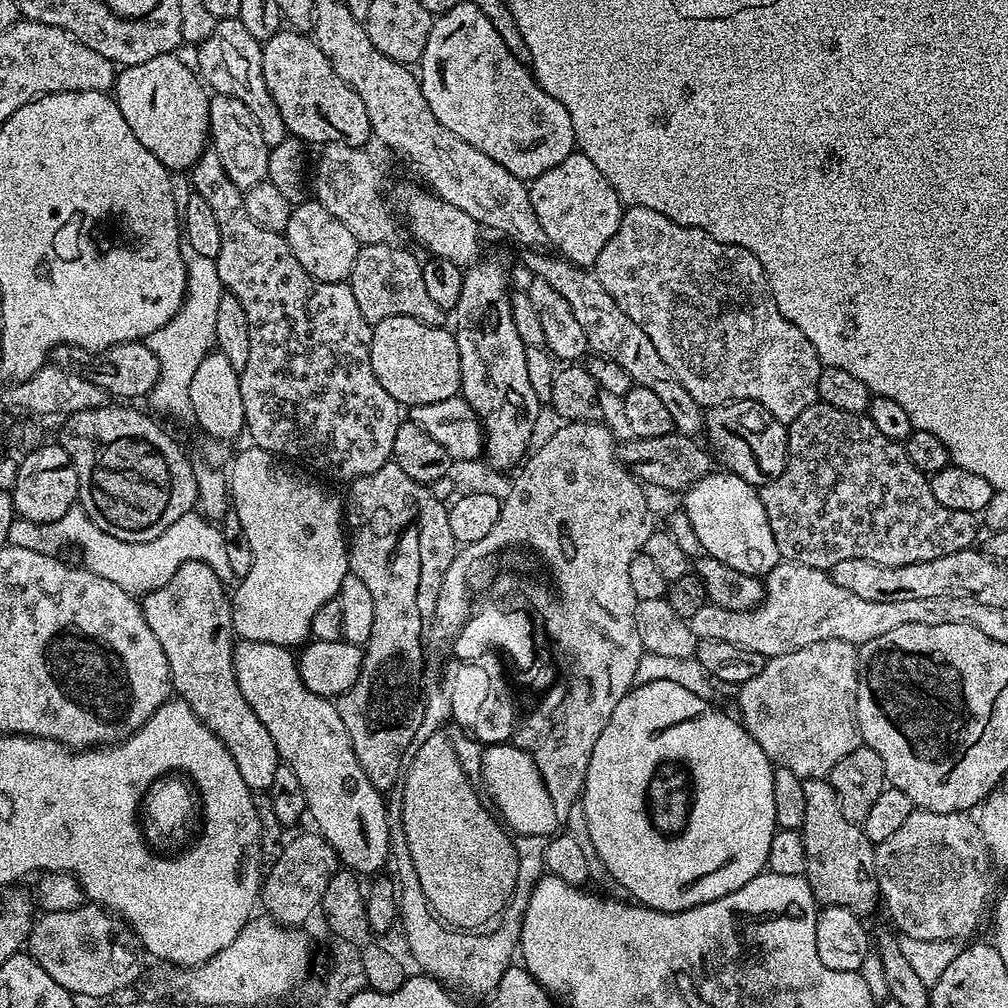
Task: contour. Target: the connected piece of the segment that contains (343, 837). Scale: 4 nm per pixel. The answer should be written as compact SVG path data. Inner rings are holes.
M240 640L232 653L238 690L250 702L250 710L258 714L258 722L270 730L281 761L298 774L308 803L307 815L316 823L315 831L336 851L345 869L357 874L379 873L379 868L390 860L388 806L385 797L366 778L335 703L308 689L301 665L296 665L289 649Z

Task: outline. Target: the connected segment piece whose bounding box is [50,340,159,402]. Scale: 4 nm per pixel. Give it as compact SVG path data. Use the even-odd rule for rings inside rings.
M135 340L125 344L115 344L101 352L85 352L82 348L61 346L50 353L51 363L59 368L82 370L94 386L102 386L109 397L132 402L135 396L147 397L158 382L158 358L148 349L147 343Z

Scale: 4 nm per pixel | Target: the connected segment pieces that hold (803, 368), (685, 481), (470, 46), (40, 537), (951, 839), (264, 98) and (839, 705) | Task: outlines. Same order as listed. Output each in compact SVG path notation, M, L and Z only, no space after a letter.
M632 206L620 219L618 230L614 230L614 238L610 238L606 246L602 246L602 254L598 254L594 271L598 282L606 286L606 294L610 294L610 298L614 298L614 302L618 302L618 306L622 306L622 310L626 310L626 314L630 314L630 318L634 318L634 322L638 322L638 326L646 330L646 338L654 342L662 362L666 362L666 366L674 370L678 382L682 382L682 386L690 390L690 398L694 398L694 402L698 402L701 408L707 410L717 408L720 404L728 404L732 400L749 400L758 402L766 410L770 410L774 418L778 418L787 426L794 418L798 418L798 414L802 414L802 410L806 410L806 406L817 403L818 378L822 367L818 354L814 346L810 346L810 338L806 338L806 334L802 334L802 330L798 330L798 326L794 326L794 322L790 322L778 310L768 279L762 270L762 262L758 262L758 258L754 258L750 250L742 246L718 242L714 237L707 236L700 228L682 226L666 218L666 214L658 214L658 210Z
M673 430L670 434L662 434L662 438L628 438L625 444L619 445L618 455L621 464L645 485L653 484L656 488L669 488L679 493L713 471L713 453L700 442L699 439Z
M462 2L433 19L430 38L426 38L426 50L422 50L418 65L418 79L434 118L450 134L470 142L474 150L482 150L486 158L494 158L498 166L510 170L520 180L531 182L546 174L546 170L554 170L576 148L574 126L570 126L566 106L546 94L529 65L515 60L486 14L471 2Z
M74 506L66 510L62 518L54 518L54 522L45 524L13 519L8 531L8 544L22 546L22 550L38 550L38 554L47 556L56 556L63 548L77 548L84 559L81 560L83 567L98 574L98 578L107 578L114 582L114 586L122 586L122 590L133 594L147 594L166 586L178 568L191 560L206 562L225 586L235 585L238 580L226 554L223 531L196 510L182 514L178 522L173 522L162 535L150 542L122 542L122 538L114 538L114 534L98 530L86 510Z
M916 808L891 838L875 845L876 877L882 904L883 907L888 907L893 922L897 924L895 927L904 936L915 940L956 940L960 936L970 935L979 926L984 911L987 908L989 911L994 896L990 877L948 876L948 872L962 871L971 860L989 859L988 847L980 833L979 823L970 817L968 812L931 812L925 808Z
M220 18L217 19L216 29L210 34L210 38L201 42L195 52L195 67L203 83L213 93L246 102L250 114L258 118L258 130L262 130L262 138L269 149L282 143L289 135L289 130L286 122L282 122L282 114L278 114L278 106L274 106L274 98L270 98L270 90L266 90L266 82L262 78L261 41L253 38L239 18Z
M823 640L822 642L814 642L810 646L802 646L802 650L794 650L790 654L778 654L777 656L767 657L762 666L762 674L754 674L754 678L750 678L750 682L739 685L739 719L742 721L745 730L747 730L747 732L754 738L754 742L758 742L758 746L762 746L766 758L771 760L776 768L790 770L794 774L798 774L803 781L822 780L828 777L830 770L834 770L834 766L839 760L846 758L846 754L850 754L850 750L861 747L860 724L856 720L856 695L858 694L857 651L857 645L851 644L850 642L842 642L841 640Z

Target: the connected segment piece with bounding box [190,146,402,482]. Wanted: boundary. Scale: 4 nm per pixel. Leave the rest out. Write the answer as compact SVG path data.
M209 146L198 158L196 165L190 170L192 191L206 201L210 210L214 210L214 218L218 222L218 234L222 234L222 250L218 250L216 255L216 266L218 277L221 278L223 287L242 302L242 310L246 310L246 322L250 322L250 359L246 361L246 370L240 373L240 389L242 390L242 410L244 411L244 426L247 435L252 435L251 443L257 448L272 453L277 458L283 458L285 461L297 460L300 464L305 464L308 468L313 468L316 472L321 472L324 476L329 476L332 480L344 480L351 482L362 478L366 474L374 474L382 465L392 460L392 451L394 450L394 434L398 434L398 426L402 423L402 405L386 390L382 390L382 382L372 369L370 362L370 342L372 341L373 325L368 323L366 318L362 318L362 310L358 310L358 302L354 302L354 294L347 283L331 284L322 282L306 270L294 258L294 250L290 250L287 239L281 233L262 230L250 214L246 214L246 202L244 201L244 192L226 174L222 166L222 158L218 158L215 148Z

